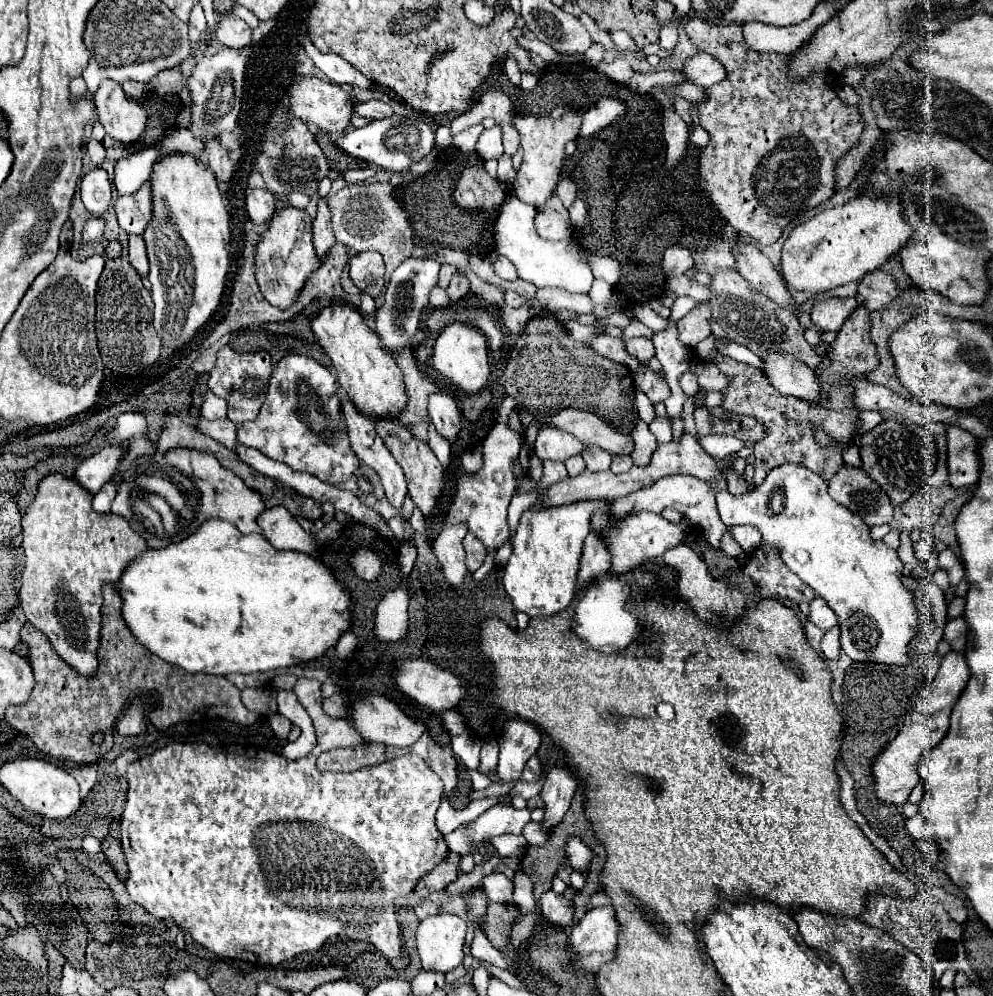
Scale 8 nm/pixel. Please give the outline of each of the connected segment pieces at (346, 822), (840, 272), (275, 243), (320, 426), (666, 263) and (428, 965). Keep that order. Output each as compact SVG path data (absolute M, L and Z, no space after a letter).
M298 679L294 685L294 693L298 695L300 703L308 711L311 717L317 743L316 747L302 759L286 759L278 753L264 751L260 757L246 757L238 755L232 749L225 747L213 747L204 742L177 742L173 741L158 749L154 755L144 757L132 765L128 765L128 799L122 813L122 849L126 853L126 865L128 865L128 879L126 879L126 891L134 903L144 907L150 915L160 919L172 919L180 931L188 931L196 943L206 947L208 951L216 953L221 959L242 959L261 966L278 966L284 961L292 961L300 953L316 951L320 949L326 939L330 937L348 937L348 939L360 939L364 943L376 945L378 951L382 951L388 959L396 959L402 951L400 943L400 929L396 923L396 911L394 901L412 893L420 877L428 875L444 857L448 857L448 847L444 841L444 835L436 829L434 815L440 805L442 797L442 783L440 777L428 767L424 759L420 759L414 753L406 753L402 757L396 757L394 761L384 761L382 765L362 767L360 771L348 773L348 775L332 775L324 773L316 767L316 759L322 751L334 749L334 747L354 747L358 743L364 743L360 733L356 733L345 718L331 718L322 710L322 689L320 681L316 679Z
M898 193L886 197L858 195L798 225L784 243L780 271L788 287L800 291L830 291L850 281L860 281L866 273L884 265L900 251L910 235L912 227L904 219Z
M288 207L284 211L276 211L270 221L270 229L264 231L262 241L256 251L256 281L260 285L262 295L280 309L292 307L296 303L298 293L304 289L310 275L320 267L312 245L312 219L306 211Z
M296 353L282 357L274 369L260 415L240 425L238 441L270 459L286 463L294 471L310 473L330 485L348 481L360 467L360 459L356 459L350 447L348 429L340 415L336 377L318 361Z
M672 245L664 251L662 269L668 278L685 274L688 269L692 268L693 264L694 260L688 249Z
M450 913L424 919L416 931L416 949L424 971L448 973L464 959L464 935L468 925Z

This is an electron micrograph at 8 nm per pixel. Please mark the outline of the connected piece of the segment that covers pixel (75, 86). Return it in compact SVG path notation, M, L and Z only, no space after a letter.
M82 77L72 79L72 83L70 83L70 99L72 99L72 103L76 103L76 99L80 99L82 95L86 95L86 91L88 91L88 87L86 87L86 83L84 83Z

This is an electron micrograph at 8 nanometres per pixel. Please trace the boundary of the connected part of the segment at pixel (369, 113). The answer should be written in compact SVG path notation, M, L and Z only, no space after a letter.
M366 101L366 103L358 103L356 107L356 115L358 117L372 117L372 119L384 119L384 117L392 117L394 109L384 103L384 101Z

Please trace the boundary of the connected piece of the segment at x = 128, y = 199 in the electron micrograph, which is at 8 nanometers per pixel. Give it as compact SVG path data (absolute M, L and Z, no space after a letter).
M144 183L136 195L118 197L114 203L118 225L130 235L142 235L152 219L152 193L150 183Z

